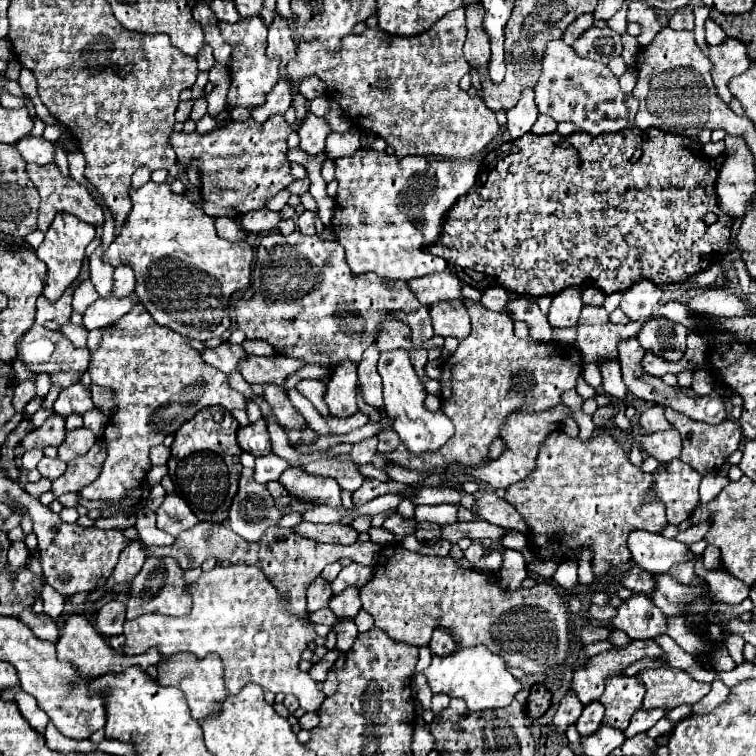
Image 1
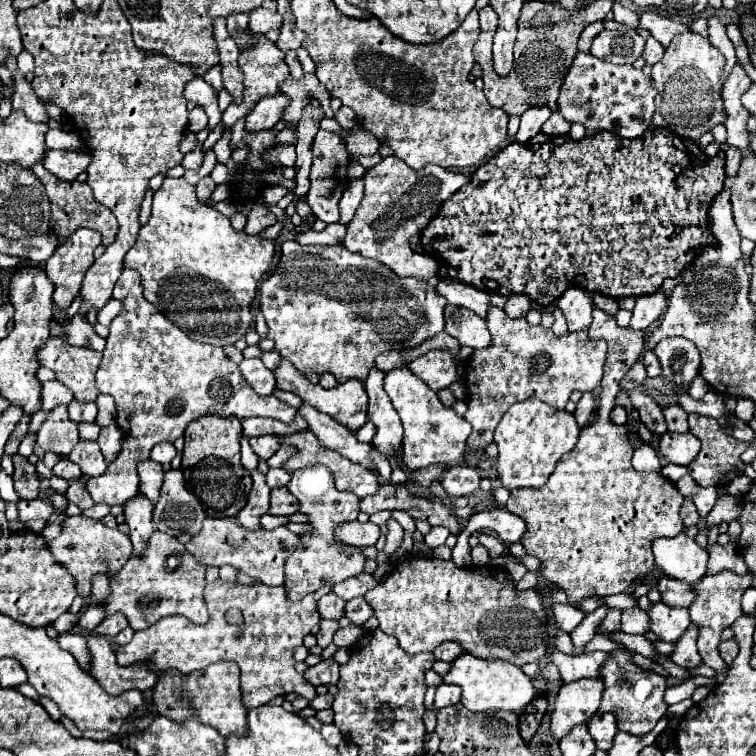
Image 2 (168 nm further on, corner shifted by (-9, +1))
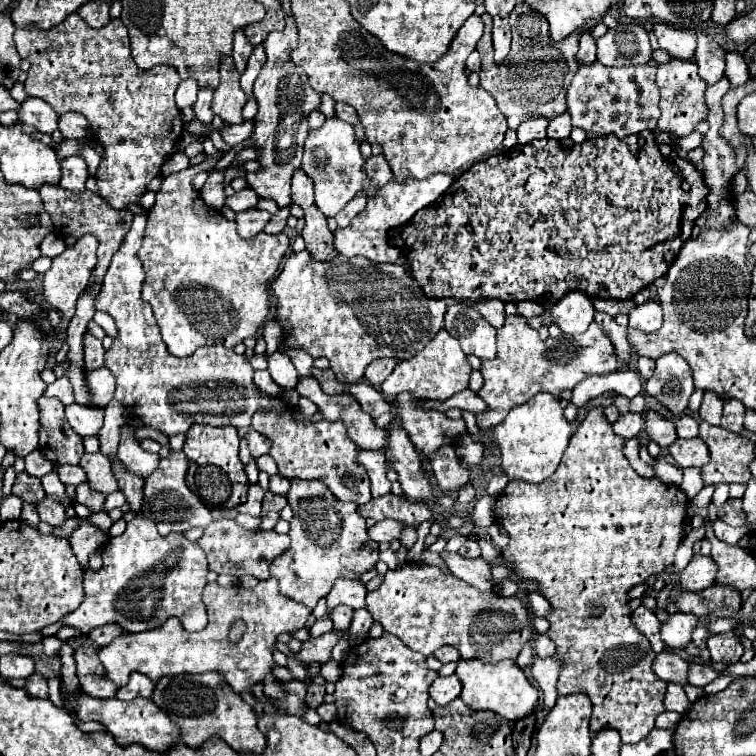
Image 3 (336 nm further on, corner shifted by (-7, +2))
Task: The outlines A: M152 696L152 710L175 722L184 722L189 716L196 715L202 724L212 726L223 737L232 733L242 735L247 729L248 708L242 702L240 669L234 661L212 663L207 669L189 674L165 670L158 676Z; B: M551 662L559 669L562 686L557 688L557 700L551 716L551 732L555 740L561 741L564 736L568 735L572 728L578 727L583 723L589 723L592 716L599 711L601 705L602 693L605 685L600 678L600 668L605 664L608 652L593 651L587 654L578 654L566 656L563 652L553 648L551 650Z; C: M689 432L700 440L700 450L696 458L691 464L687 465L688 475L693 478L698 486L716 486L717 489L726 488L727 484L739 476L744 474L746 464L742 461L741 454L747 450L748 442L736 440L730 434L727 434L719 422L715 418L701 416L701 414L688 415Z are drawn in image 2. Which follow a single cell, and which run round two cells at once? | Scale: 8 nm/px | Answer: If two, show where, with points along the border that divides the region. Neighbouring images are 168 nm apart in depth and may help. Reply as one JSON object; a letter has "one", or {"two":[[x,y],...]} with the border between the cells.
{"A":"one","B":{"two":[[599,676],[596,678],[580,678],[562,683]]},"C":"one"}

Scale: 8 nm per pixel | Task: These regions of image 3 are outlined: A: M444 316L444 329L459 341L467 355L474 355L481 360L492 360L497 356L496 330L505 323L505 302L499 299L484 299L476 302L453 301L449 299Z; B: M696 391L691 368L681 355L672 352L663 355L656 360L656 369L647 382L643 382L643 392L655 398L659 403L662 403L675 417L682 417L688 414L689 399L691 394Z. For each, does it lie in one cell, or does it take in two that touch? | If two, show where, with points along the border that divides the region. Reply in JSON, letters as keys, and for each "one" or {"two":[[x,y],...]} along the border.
{"A":{"two":[[474,302],[475,309],[495,330]]},"B":"one"}

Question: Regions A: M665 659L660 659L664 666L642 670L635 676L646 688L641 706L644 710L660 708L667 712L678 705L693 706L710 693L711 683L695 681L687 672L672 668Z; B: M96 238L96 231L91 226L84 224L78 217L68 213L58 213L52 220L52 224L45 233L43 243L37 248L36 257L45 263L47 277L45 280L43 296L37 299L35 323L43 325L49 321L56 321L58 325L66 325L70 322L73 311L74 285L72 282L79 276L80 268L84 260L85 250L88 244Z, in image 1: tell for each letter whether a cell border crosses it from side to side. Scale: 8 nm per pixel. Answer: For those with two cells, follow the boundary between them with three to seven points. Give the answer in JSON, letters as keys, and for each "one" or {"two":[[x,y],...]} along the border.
{"A":"one","B":{"two":[[71,284],[54,301],[50,301],[45,296],[42,296]]}}

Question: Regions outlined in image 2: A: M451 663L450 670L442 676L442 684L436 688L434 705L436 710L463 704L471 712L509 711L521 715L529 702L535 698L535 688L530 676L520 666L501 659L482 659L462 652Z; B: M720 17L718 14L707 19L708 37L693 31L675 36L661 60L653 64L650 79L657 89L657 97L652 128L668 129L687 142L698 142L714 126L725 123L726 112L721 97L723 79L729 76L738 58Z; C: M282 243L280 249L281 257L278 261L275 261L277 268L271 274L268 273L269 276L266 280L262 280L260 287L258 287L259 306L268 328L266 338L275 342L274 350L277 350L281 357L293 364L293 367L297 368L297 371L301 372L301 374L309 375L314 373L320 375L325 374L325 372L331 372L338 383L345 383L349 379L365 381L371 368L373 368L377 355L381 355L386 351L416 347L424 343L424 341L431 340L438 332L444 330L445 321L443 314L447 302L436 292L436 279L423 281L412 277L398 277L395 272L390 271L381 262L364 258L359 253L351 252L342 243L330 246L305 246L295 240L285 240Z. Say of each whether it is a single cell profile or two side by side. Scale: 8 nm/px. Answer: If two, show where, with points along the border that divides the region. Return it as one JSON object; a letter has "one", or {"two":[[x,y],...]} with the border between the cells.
{"A":{"two":[[443,683],[454,684],[460,689],[460,702]]},"B":{"two":[[706,37],[725,60],[721,73],[722,79]]},"C":"one"}

